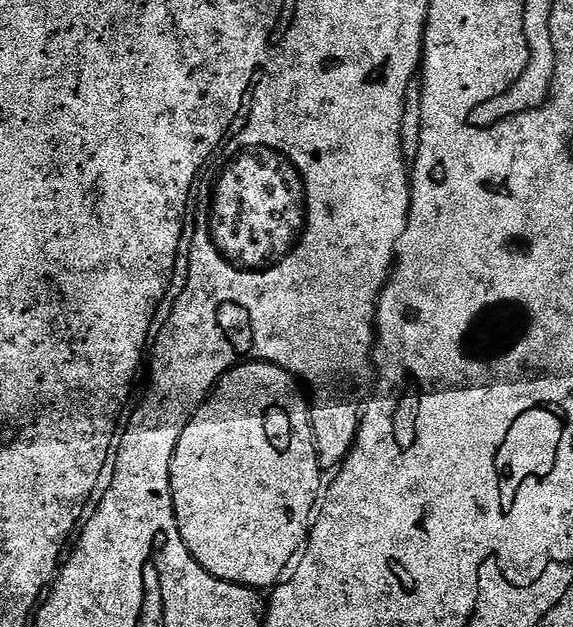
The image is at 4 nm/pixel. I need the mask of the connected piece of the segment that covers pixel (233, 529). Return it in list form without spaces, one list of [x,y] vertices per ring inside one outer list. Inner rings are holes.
[[[259,359],[240,363],[219,380],[211,396],[206,398],[202,407],[195,412],[185,431],[181,431],[181,439],[175,448],[175,454],[171,460],[171,494],[181,539],[185,547],[189,547],[193,559],[197,559],[199,566],[212,573],[217,579],[231,581],[235,585],[248,585],[250,589],[256,591],[270,590],[288,572],[289,566],[304,548],[313,524],[313,514],[321,501],[319,492],[322,489],[324,492],[325,489],[323,477],[325,477],[325,470],[319,466],[315,428],[311,422],[311,405],[308,394],[301,388],[300,382],[290,372],[277,371],[276,366],[266,364]]]

